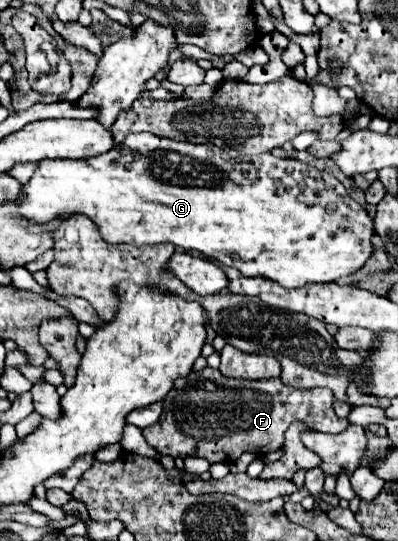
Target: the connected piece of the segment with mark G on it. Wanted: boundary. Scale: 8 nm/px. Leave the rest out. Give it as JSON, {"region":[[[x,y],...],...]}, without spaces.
{"region":[[[131,133],[131,135],[127,135],[127,139],[121,145],[115,145],[111,151],[95,155],[95,157],[87,157],[87,159],[41,159],[37,163],[35,173],[31,175],[31,179],[21,189],[25,195],[19,203],[19,213],[29,221],[47,223],[47,221],[59,219],[63,215],[87,215],[97,225],[103,241],[107,241],[111,245],[129,243],[129,245],[145,247],[145,245],[157,245],[157,243],[167,241],[167,243],[173,243],[175,247],[181,247],[183,251],[189,251],[189,253],[197,251],[199,255],[203,255],[207,259],[217,259],[219,263],[223,263],[227,267],[235,267],[247,277],[271,279],[285,289],[299,289],[299,287],[305,287],[311,283],[331,283],[331,281],[337,281],[341,277],[347,277],[347,275],[359,271],[373,251],[373,245],[371,245],[373,219],[357,201],[351,199],[347,189],[341,185],[341,181],[329,177],[325,191],[323,191],[319,169],[315,169],[313,165],[301,163],[297,159],[275,157],[273,153],[243,155],[235,149],[221,149],[215,145],[193,145],[193,143],[157,137],[151,133]]]}

